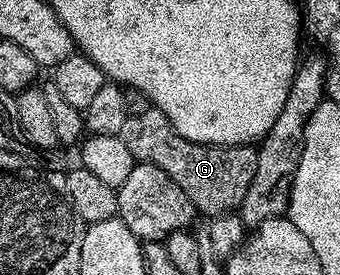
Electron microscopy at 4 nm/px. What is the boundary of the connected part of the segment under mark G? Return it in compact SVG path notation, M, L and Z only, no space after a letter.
M152 107L143 111L143 115L130 116L119 136L127 143L134 162L167 171L167 175L183 187L183 195L191 199L194 210L198 214L206 213L209 219L240 210L243 195L247 195L247 187L251 187L251 179L255 179L257 151L253 145L200 145L179 135L171 119Z

